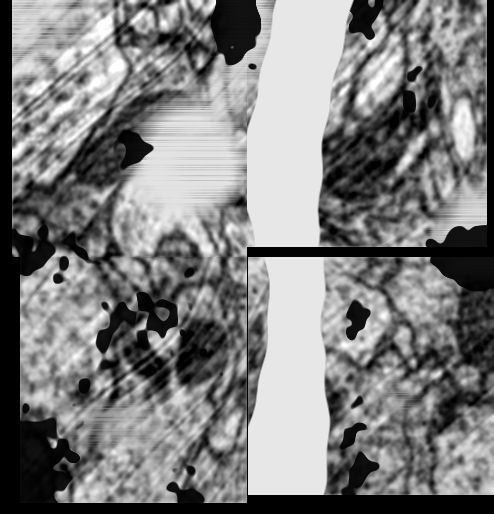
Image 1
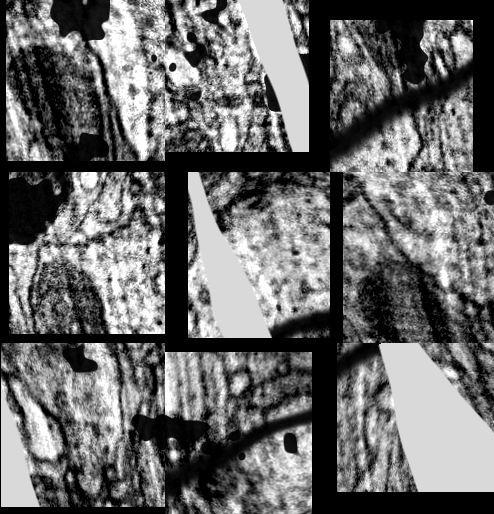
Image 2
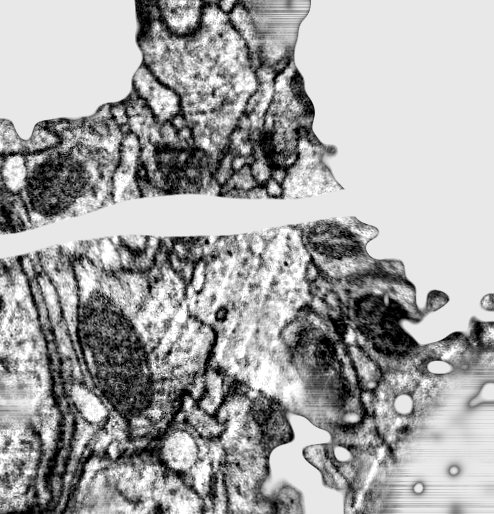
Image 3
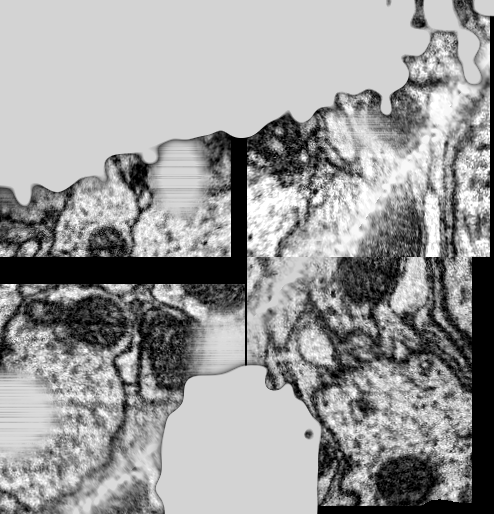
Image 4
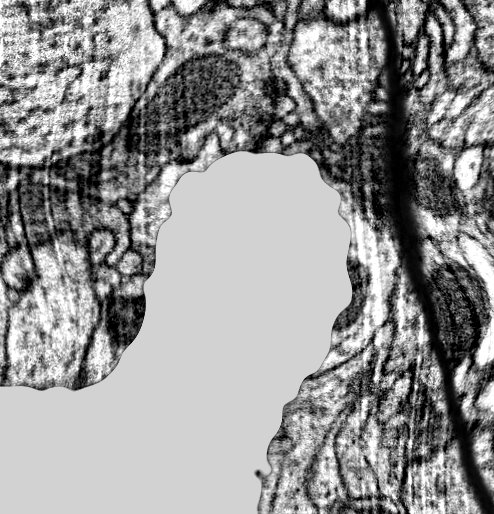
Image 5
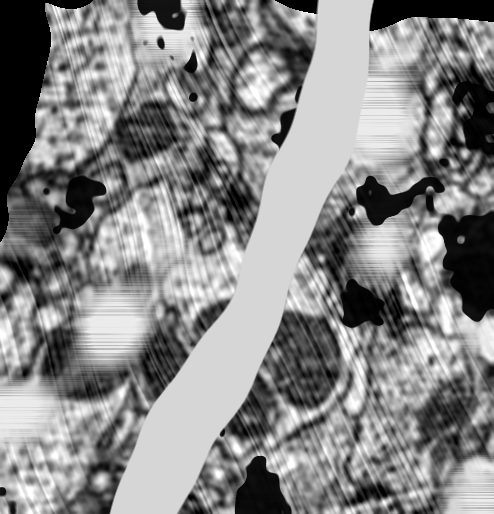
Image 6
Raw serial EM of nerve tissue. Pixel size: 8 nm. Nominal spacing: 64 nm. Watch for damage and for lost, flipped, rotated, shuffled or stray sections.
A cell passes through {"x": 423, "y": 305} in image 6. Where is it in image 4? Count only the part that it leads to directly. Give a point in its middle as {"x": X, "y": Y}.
{"x": 342, "y": 140}

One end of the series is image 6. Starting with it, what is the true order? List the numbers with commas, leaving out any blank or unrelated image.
6, 5, 4, 3, 2, 1

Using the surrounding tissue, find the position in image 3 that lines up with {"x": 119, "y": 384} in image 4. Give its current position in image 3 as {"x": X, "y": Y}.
{"x": 379, "y": 397}

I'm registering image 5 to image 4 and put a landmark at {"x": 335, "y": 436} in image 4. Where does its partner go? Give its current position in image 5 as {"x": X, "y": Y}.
{"x": 406, "y": 507}

